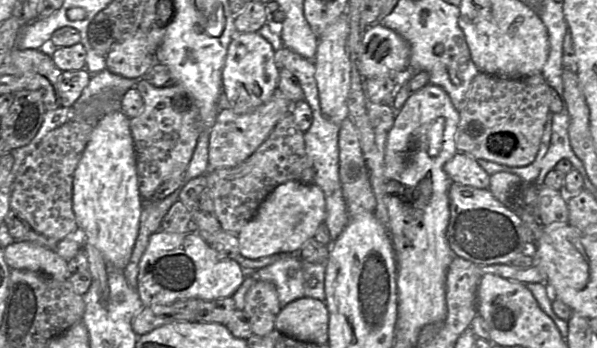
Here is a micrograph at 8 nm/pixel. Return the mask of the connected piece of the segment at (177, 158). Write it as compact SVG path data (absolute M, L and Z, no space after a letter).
M138 79L134 87L140 93L144 107L138 116L130 119L130 130L136 153L138 190L142 200L149 200L163 182L184 175L201 130L198 128L198 109L181 85L155 87L145 79Z

